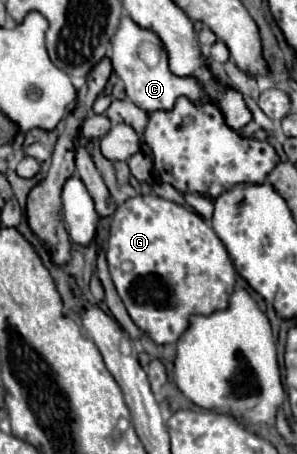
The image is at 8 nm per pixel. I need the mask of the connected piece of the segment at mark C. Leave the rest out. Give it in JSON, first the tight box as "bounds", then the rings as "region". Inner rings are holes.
{"bounds":[111,16,201,112],"region":[[[129,16],[121,18],[119,30],[113,38],[113,48],[111,48],[111,64],[113,64],[113,72],[123,80],[125,84],[125,92],[127,96],[145,112],[155,112],[155,110],[171,110],[175,100],[179,96],[189,96],[195,104],[201,102],[201,84],[199,80],[195,80],[195,76],[175,76],[169,70],[169,58],[166,52],[160,52],[160,60],[156,66],[149,68],[147,64],[137,56],[137,46],[141,42],[151,42],[151,44],[161,44],[159,36],[155,36],[155,32],[141,28],[139,24],[135,24]]]}

